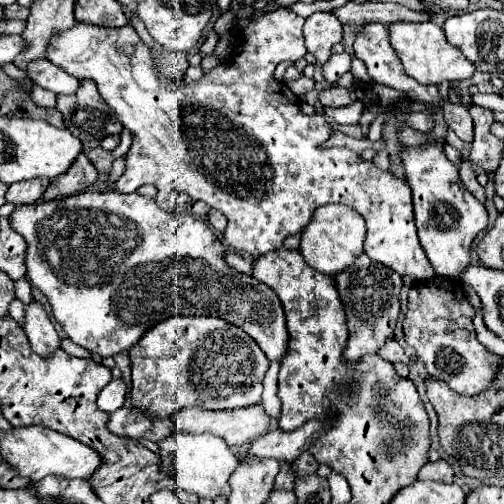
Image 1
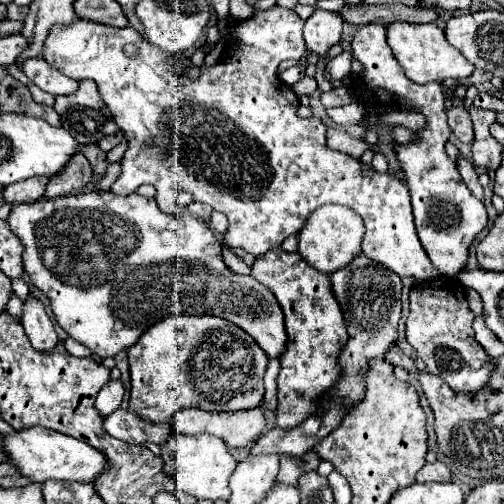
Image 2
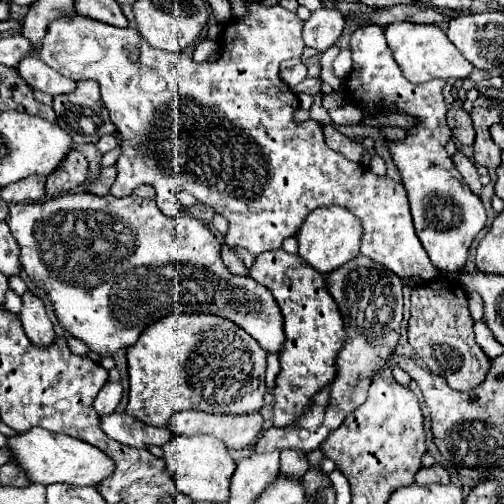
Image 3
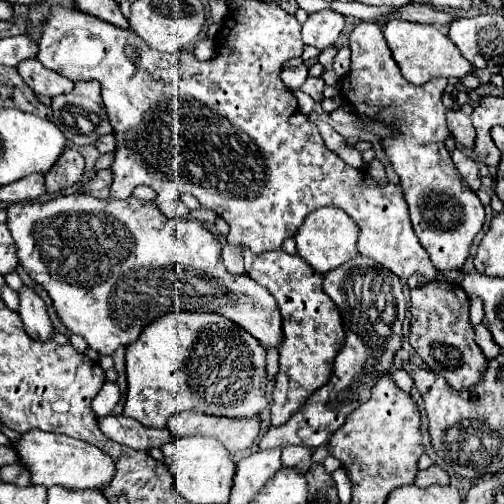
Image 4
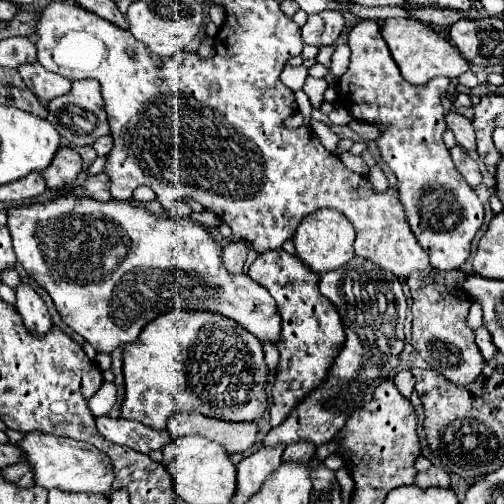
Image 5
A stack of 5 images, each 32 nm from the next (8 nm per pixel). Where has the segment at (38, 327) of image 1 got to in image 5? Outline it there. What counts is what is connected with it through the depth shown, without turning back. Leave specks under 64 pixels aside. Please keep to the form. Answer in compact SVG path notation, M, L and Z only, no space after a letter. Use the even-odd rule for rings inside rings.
M20 284L16 288L16 310L20 312L28 332L32 332L34 336L46 336L52 328L52 320L44 300L28 284Z

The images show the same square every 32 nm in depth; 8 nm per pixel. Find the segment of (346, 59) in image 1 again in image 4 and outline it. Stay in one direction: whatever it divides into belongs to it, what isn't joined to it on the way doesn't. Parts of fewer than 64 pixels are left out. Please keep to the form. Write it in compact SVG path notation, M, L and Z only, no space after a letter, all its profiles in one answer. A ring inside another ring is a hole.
M344 46L338 50L336 58L334 58L334 72L338 74L338 78L342 78L350 68L350 48Z

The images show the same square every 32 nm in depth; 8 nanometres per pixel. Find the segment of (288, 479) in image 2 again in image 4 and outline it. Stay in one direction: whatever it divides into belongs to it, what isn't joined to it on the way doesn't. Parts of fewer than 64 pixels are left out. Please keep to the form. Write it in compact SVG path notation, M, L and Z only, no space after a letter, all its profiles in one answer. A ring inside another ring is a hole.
M290 446L282 450L282 466L284 468L300 468L300 472L308 470L312 466L310 460L312 450L310 448L302 448L302 446Z

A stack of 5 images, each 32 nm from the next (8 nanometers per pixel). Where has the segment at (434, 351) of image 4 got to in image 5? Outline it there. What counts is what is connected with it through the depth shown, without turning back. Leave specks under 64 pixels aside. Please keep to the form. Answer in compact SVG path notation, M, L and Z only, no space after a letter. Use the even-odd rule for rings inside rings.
M428 284L412 290L412 340L414 350L442 376L456 386L466 386L476 380L484 368L484 358L474 342L474 332L468 328L466 318L470 310L470 296L460 286Z

